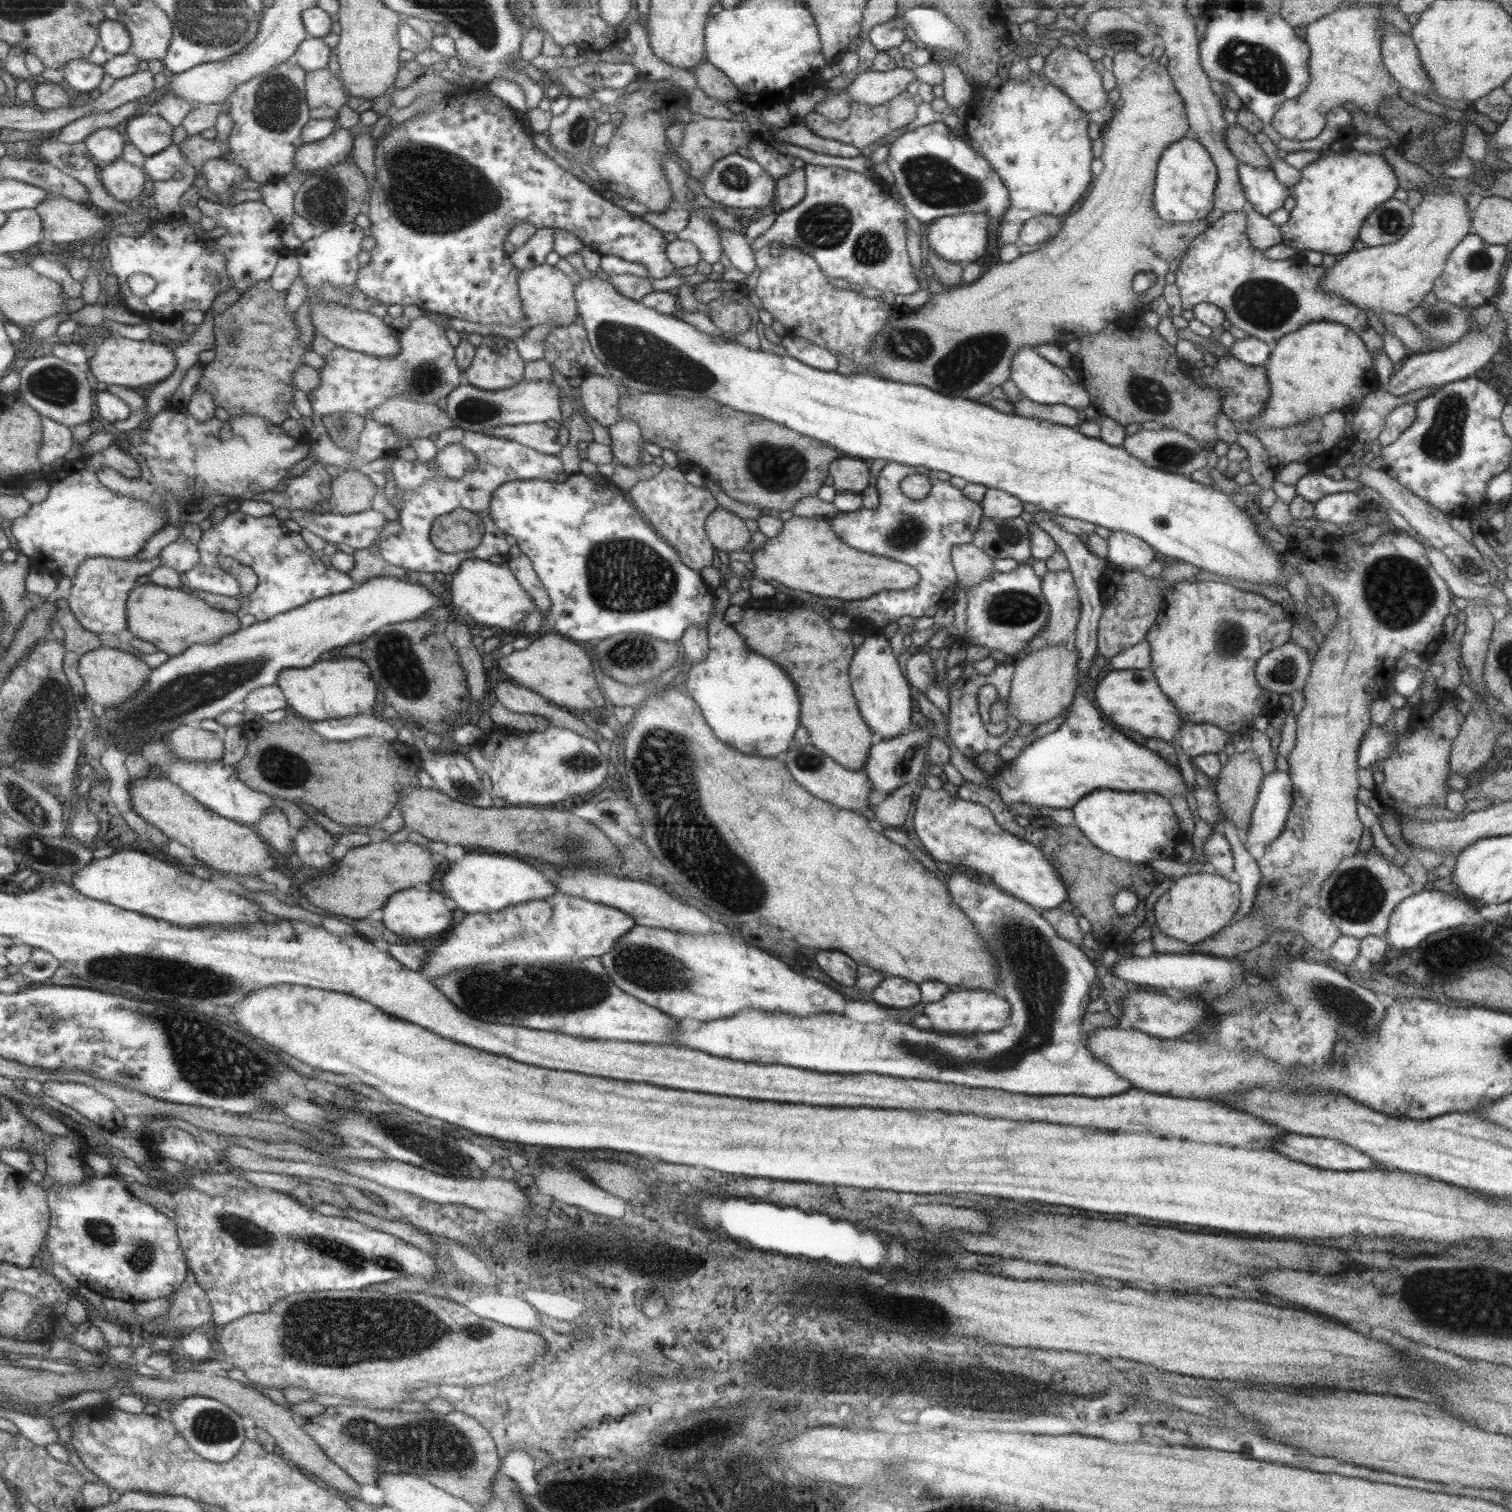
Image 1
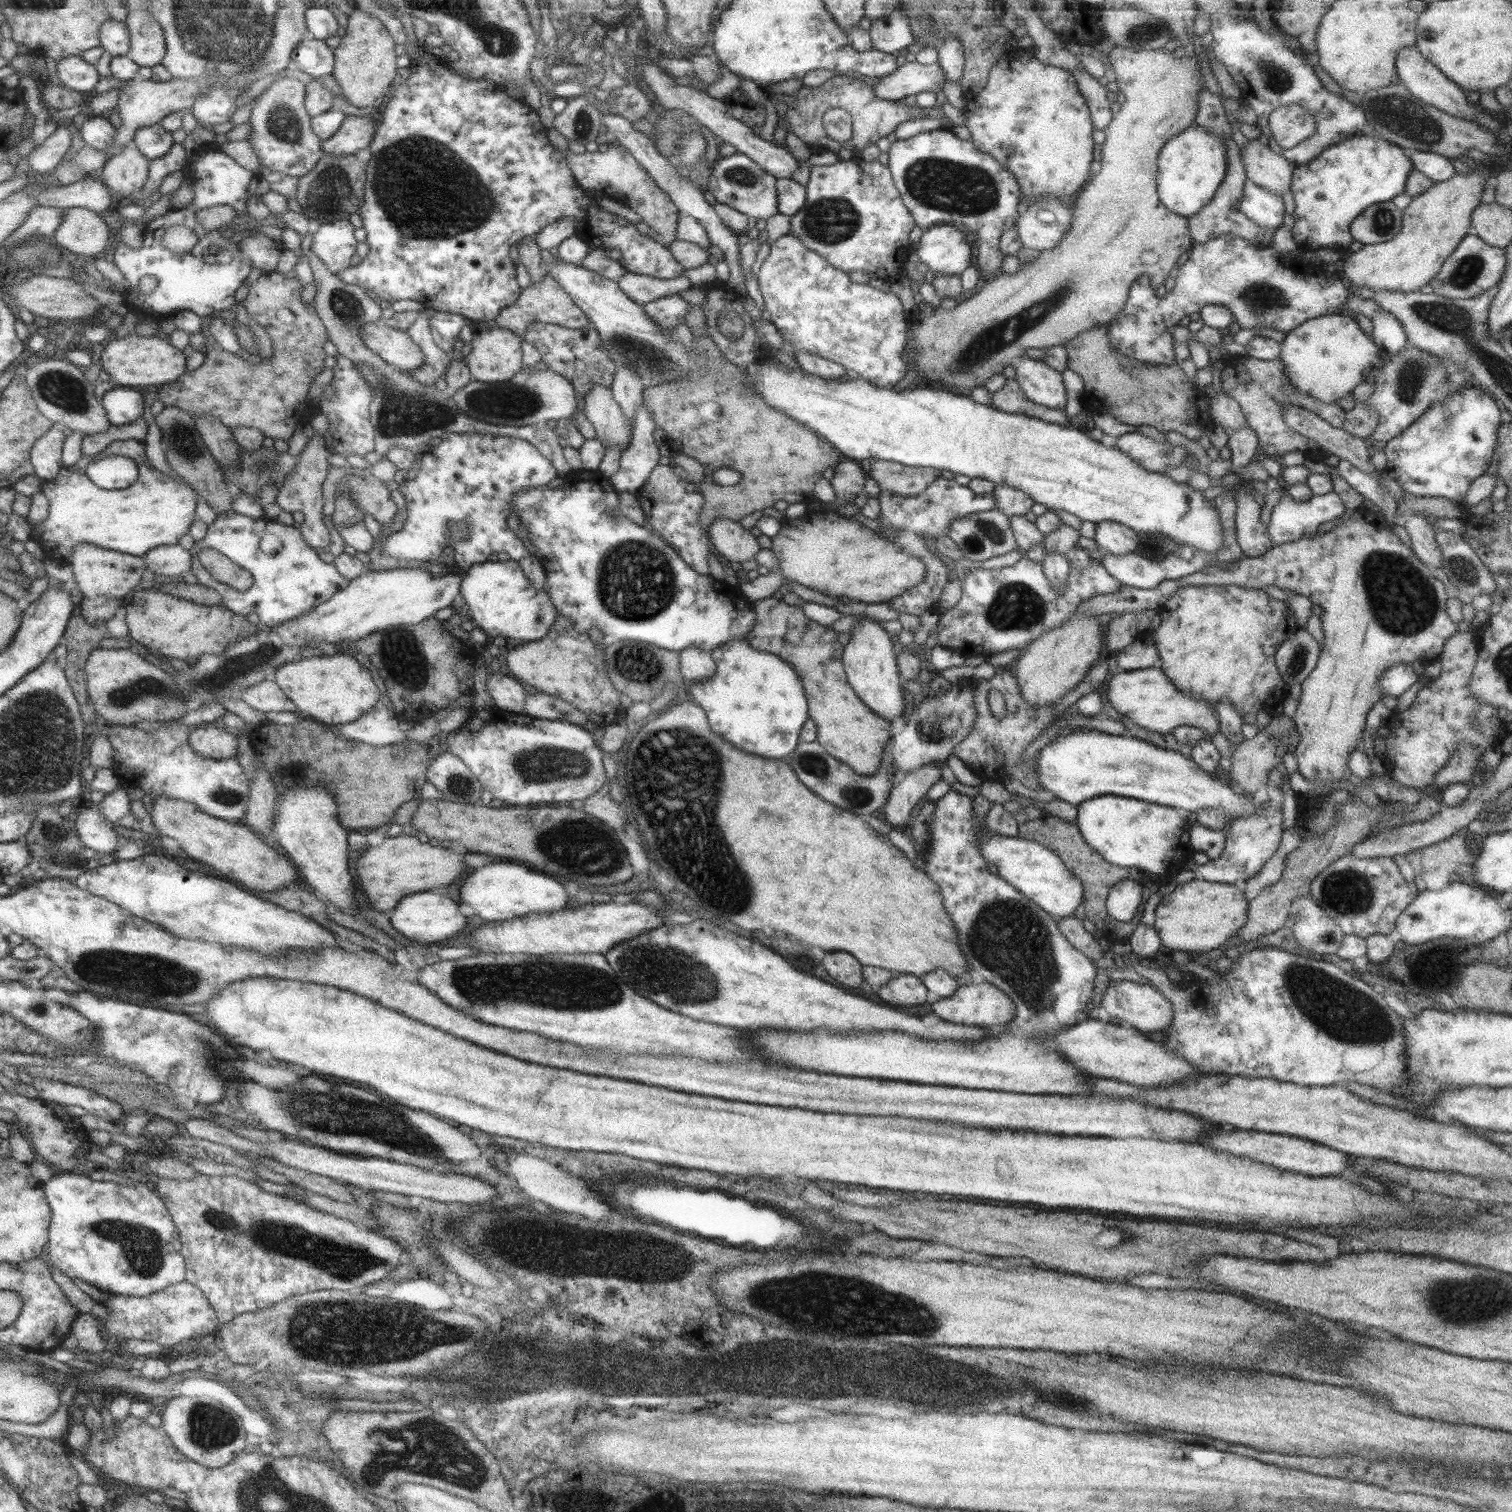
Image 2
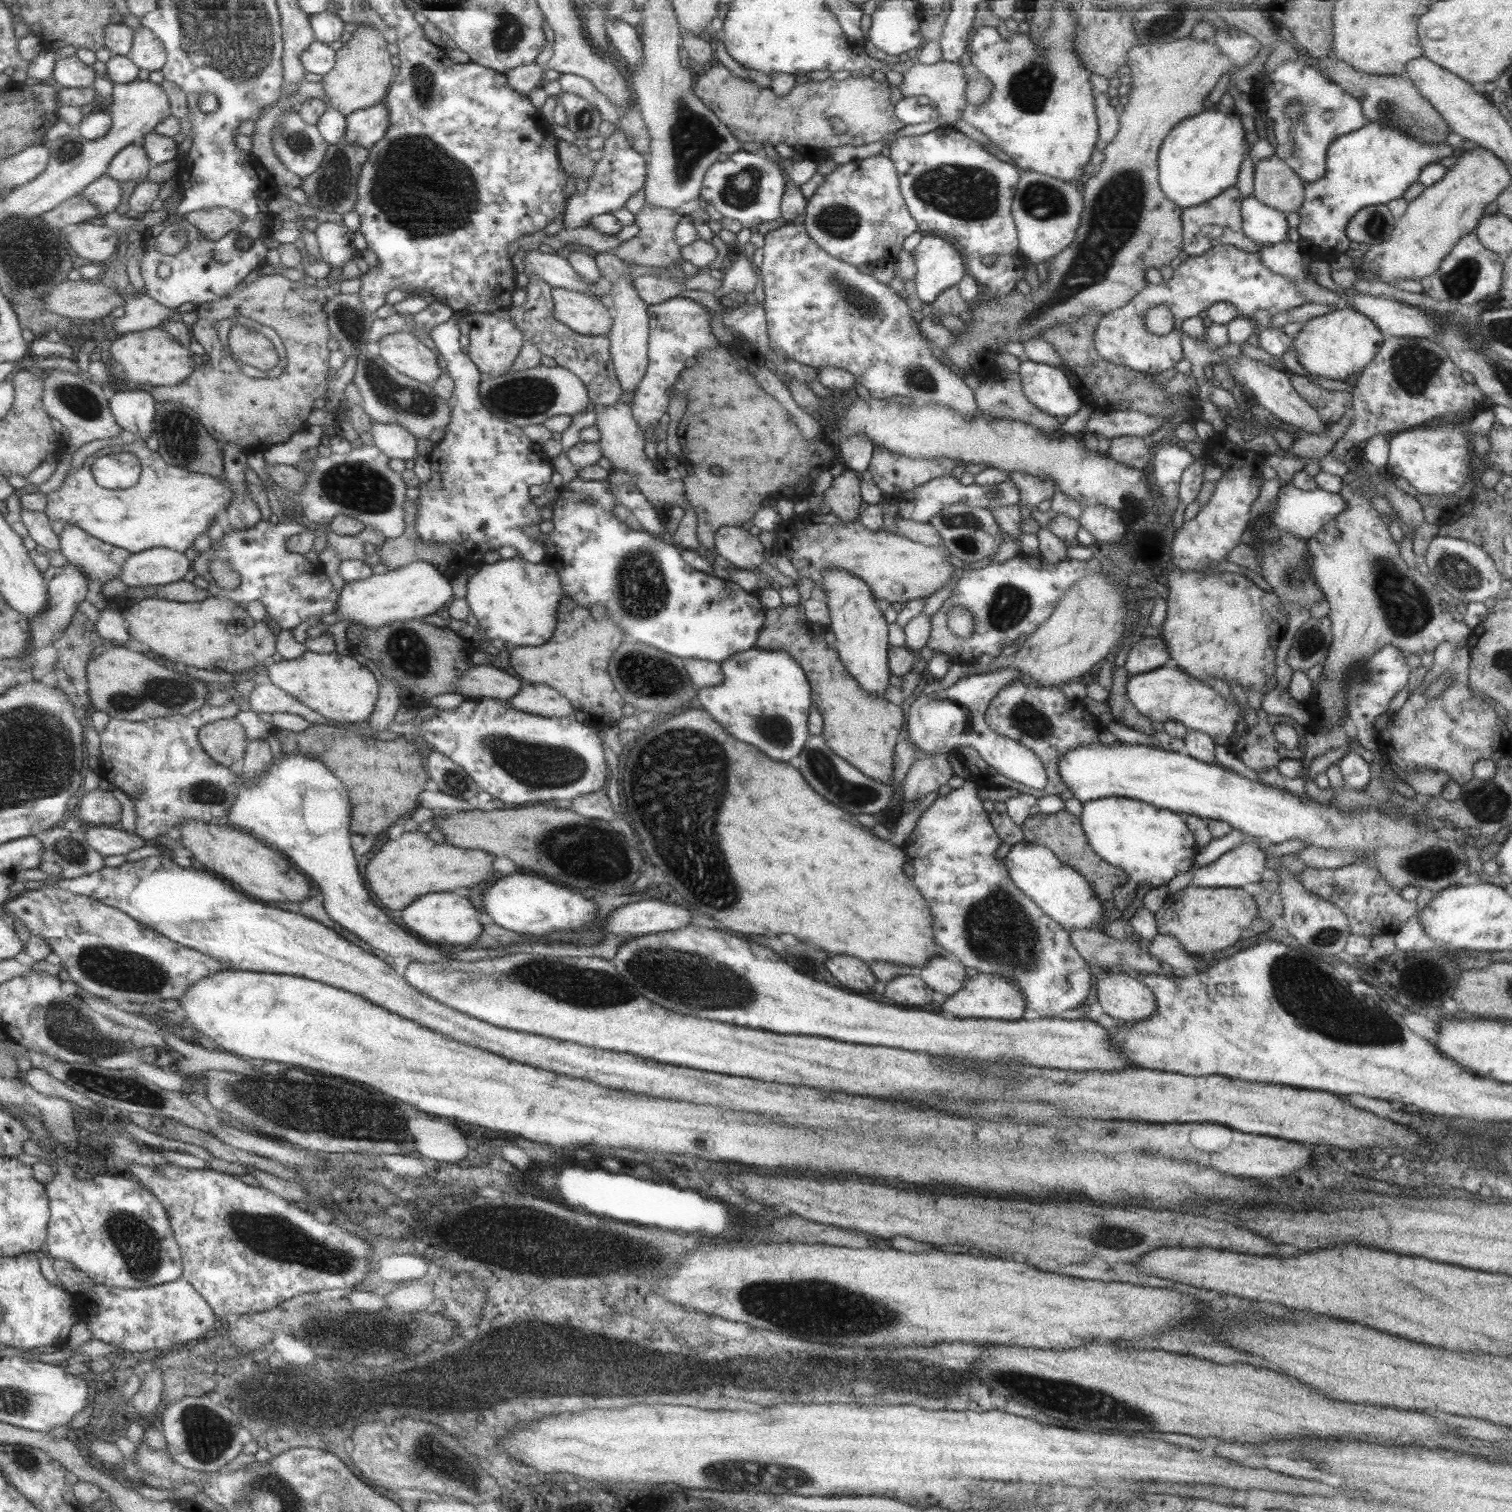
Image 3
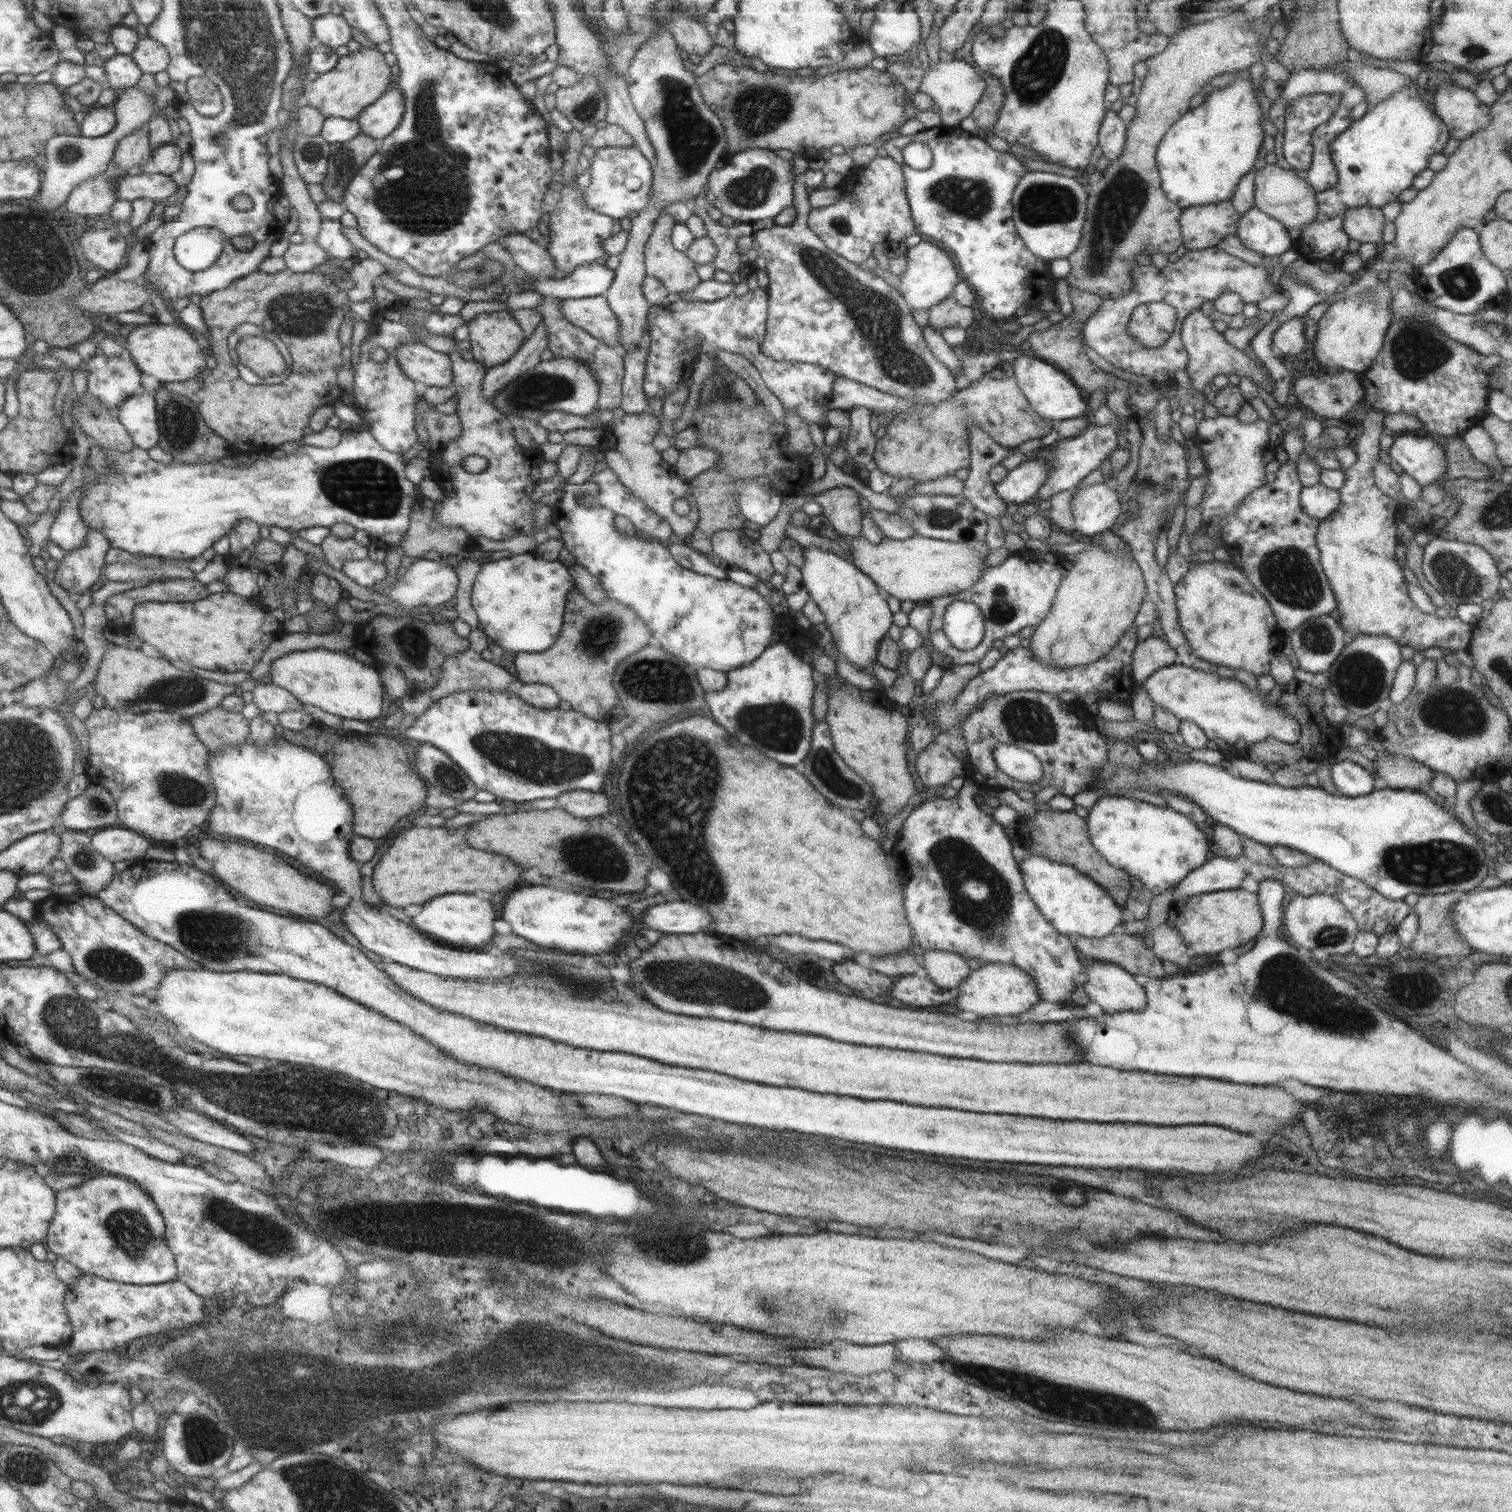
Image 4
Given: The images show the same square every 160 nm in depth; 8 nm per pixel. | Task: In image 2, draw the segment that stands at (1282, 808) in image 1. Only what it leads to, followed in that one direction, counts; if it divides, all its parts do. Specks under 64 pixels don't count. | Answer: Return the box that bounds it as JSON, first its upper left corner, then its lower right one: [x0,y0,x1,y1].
[1192,798,1283,885]

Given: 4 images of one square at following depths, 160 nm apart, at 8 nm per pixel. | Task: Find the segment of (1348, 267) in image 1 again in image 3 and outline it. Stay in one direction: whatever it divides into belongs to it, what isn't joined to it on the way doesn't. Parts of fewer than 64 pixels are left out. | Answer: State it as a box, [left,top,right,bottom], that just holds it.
[1359,145,1509,283]

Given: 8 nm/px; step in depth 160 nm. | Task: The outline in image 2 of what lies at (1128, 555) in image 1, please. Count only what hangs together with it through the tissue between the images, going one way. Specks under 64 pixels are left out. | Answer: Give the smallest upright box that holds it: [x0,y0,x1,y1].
[1093,522,1138,556]

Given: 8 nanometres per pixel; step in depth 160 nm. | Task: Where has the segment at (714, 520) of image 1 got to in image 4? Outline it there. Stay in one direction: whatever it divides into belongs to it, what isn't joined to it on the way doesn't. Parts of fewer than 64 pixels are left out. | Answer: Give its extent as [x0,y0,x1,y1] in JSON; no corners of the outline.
[710,529,774,584]

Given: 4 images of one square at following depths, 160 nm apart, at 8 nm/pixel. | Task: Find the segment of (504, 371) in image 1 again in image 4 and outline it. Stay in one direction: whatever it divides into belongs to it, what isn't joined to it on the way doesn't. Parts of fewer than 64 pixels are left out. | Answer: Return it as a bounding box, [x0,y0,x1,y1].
[465,312,523,369]

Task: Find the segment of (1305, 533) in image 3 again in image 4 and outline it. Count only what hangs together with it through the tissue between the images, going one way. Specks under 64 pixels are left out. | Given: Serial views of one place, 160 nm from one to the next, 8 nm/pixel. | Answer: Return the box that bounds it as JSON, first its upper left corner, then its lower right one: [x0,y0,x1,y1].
[1299,483,1339,521]

